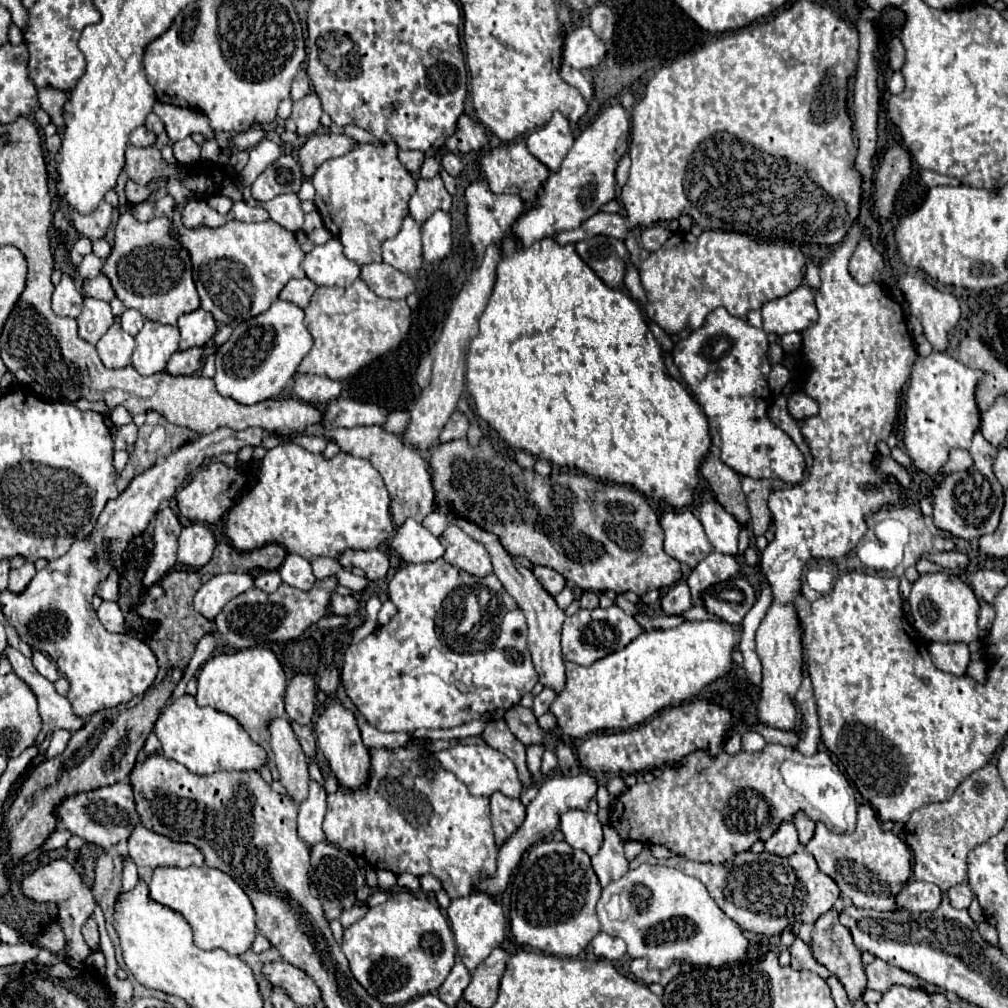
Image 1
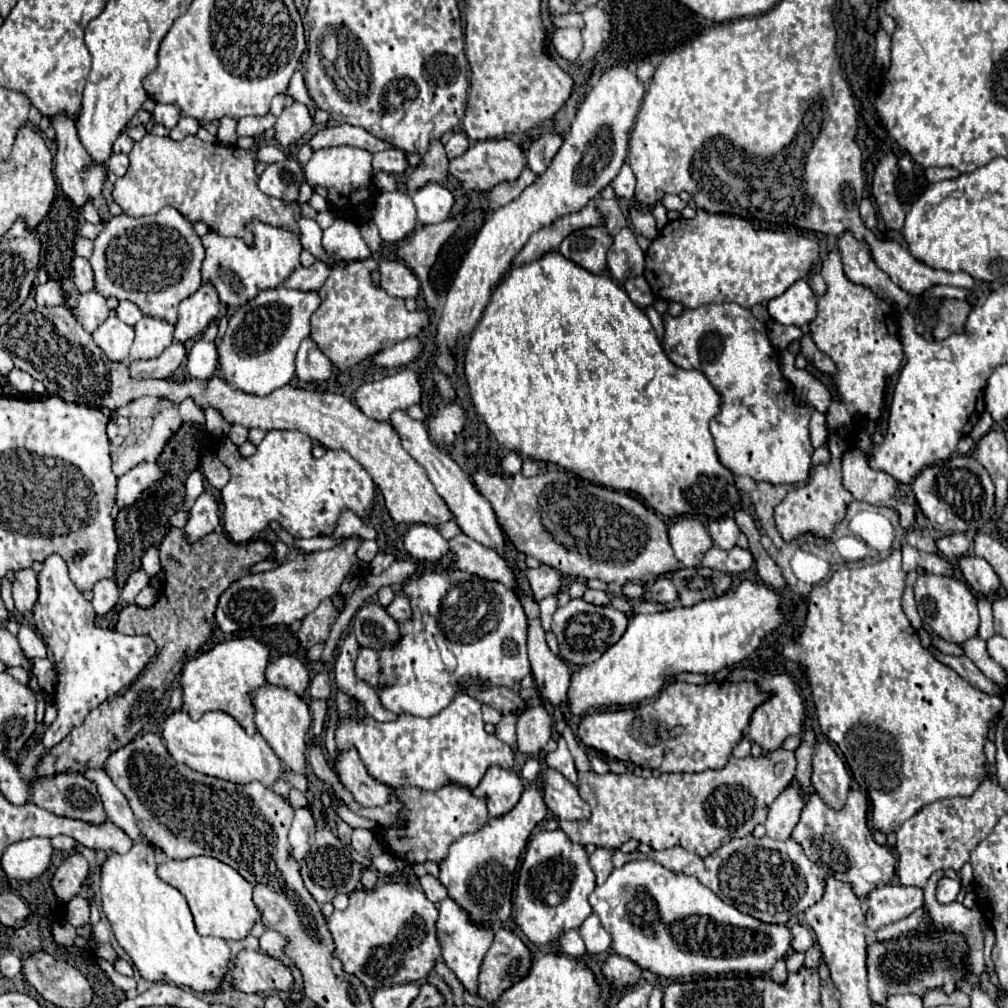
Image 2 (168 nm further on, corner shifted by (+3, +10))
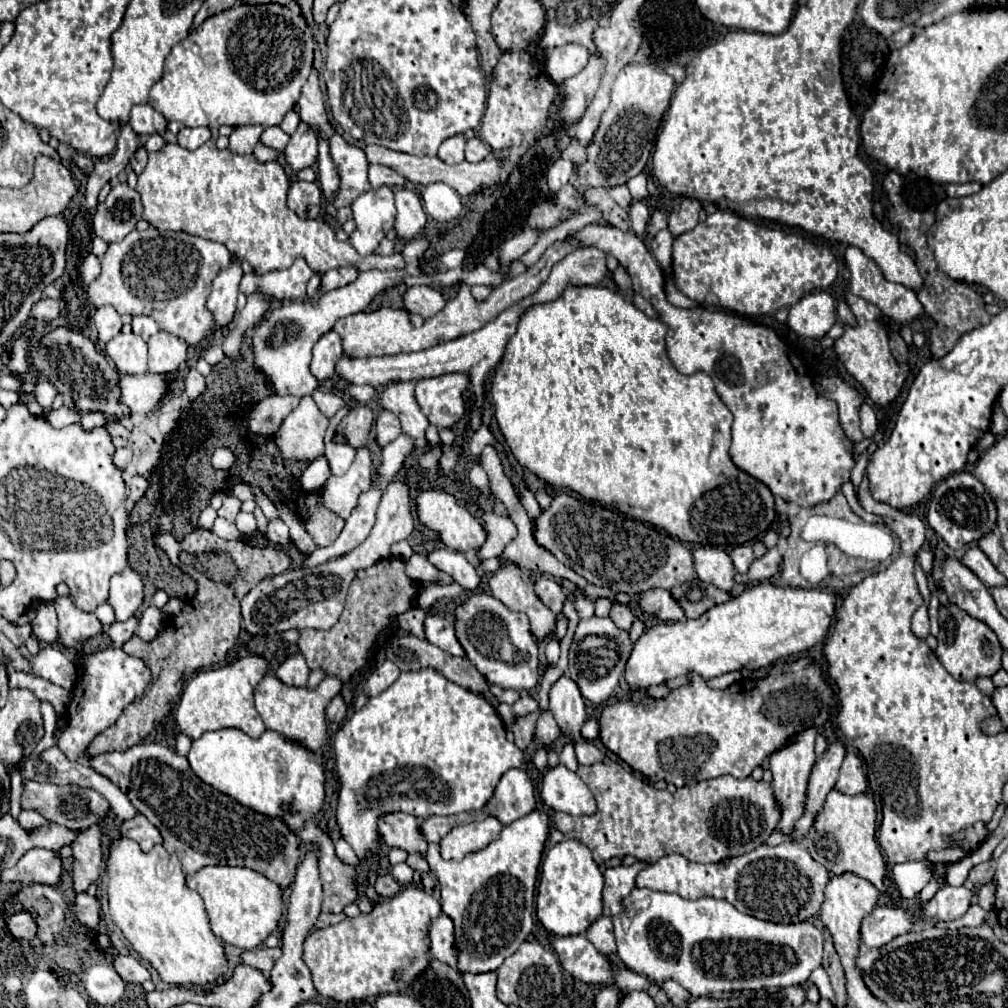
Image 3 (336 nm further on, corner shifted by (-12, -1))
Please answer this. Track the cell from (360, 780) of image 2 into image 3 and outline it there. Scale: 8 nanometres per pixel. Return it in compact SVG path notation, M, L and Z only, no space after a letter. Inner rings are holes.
M392 813L384 815L378 823L380 835L388 847L404 849L406 853L426 855L428 841L420 831L420 821L408 813Z

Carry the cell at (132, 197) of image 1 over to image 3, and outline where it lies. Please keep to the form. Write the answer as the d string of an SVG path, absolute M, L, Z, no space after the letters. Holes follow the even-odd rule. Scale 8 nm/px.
M140 147L140 149L134 153L134 159L130 161L130 165L132 165L132 169L134 169L136 173L140 173L140 171L146 167L146 163L148 163L148 151L146 151L144 147Z

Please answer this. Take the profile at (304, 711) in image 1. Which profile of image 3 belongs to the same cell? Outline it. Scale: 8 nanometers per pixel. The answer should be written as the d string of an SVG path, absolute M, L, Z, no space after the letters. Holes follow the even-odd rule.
M294 653L290 657L286 657L280 667L276 669L276 677L286 683L286 685L294 685L294 687L306 687L310 669L302 657L302 653Z

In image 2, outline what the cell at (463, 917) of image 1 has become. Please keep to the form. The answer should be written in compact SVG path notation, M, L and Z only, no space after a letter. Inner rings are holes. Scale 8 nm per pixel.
M445 898L445 900L439 902L437 936L441 940L445 964L457 974L457 978L461 980L461 984L469 992L477 992L477 974L479 974L481 960L483 960L485 952L489 950L489 946L493 942L493 926L491 924L489 926L485 926L485 924L473 924L469 920L469 912L465 912L465 908L461 908L455 900Z

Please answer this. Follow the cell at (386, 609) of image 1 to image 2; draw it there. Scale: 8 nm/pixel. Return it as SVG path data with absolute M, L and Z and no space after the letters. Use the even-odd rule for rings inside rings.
M395 596L393 602L387 606L387 612L389 612L389 616L393 616L395 620L411 618L411 606L409 606L409 600L407 600L405 596Z

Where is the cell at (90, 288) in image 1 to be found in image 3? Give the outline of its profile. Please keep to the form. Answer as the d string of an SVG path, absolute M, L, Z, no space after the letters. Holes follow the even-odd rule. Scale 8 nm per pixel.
M84 253L78 265L78 279L90 285L100 275L100 259L94 253Z

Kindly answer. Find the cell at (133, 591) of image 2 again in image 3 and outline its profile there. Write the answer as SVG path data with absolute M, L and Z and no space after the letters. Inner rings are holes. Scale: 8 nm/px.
M130 617L128 621L116 621L114 625L110 625L106 629L106 635L108 639L112 641L110 647L122 647L138 629L138 619L136 617Z

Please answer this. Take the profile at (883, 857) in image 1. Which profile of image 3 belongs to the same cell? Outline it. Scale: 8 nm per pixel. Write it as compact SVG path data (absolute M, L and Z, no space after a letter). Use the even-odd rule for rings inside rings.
M832 789L824 801L822 811L816 815L814 825L806 835L806 849L810 855L822 863L832 875L842 875L846 871L868 879L874 887L886 893L884 875L886 863L876 843L876 805L868 795L844 795Z

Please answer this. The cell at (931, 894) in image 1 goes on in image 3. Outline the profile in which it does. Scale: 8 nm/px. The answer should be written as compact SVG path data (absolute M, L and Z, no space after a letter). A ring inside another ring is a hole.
M874 907L874 911L860 925L862 949L882 947L894 937L910 933L918 913L898 907Z

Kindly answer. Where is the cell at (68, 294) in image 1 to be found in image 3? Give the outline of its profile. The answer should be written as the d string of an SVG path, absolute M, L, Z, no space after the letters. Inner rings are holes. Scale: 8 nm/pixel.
M46 299L46 301L38 301L34 307L32 307L32 317L52 317L56 319L58 317L58 305L60 301L58 299Z

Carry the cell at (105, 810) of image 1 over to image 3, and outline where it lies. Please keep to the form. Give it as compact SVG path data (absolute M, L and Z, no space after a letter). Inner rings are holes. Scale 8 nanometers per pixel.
M24 781L22 791L22 809L38 811L44 819L64 825L72 831L82 831L90 825L94 825L100 817L106 817L108 801L94 789L82 789L76 785L52 785L52 783L36 783L36 781Z

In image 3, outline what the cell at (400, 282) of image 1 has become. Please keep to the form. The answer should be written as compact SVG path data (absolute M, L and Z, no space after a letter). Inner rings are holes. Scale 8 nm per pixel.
M408 287L404 295L404 307L408 313L418 313L420 317L428 319L436 315L446 305L442 293L434 287Z

